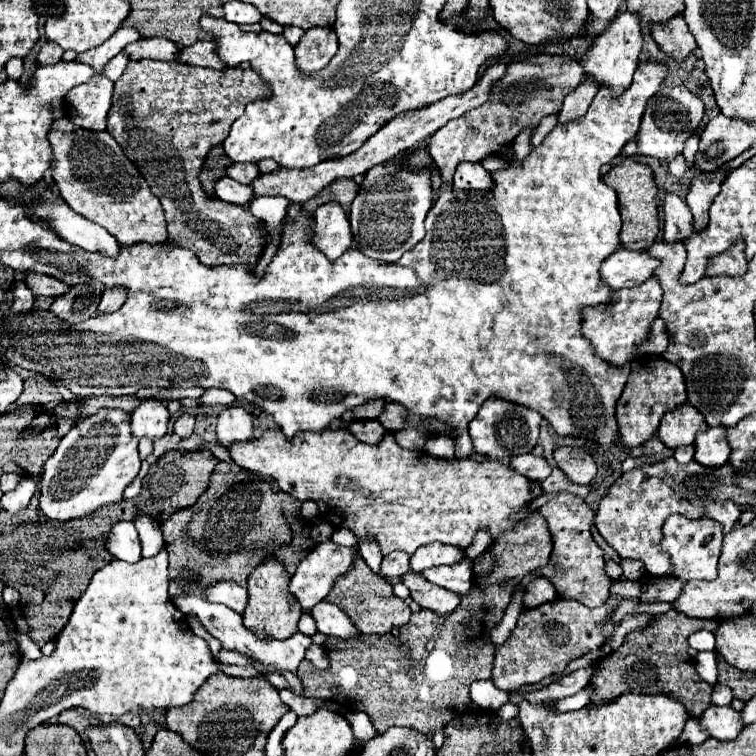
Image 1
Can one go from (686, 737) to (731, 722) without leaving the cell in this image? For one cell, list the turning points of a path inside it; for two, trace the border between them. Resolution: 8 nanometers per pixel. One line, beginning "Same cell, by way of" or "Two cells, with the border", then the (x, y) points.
Two cells, with the border (697, 718), (697, 721), (700, 722), (700, 726), (709, 734), (709, 738)

